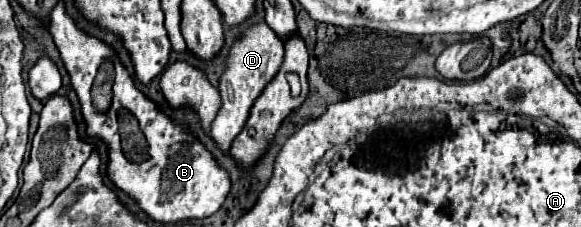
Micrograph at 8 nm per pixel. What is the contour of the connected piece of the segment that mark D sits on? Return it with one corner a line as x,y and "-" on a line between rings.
256,21
252,25
248,25
244,29
244,33
240,33
236,37
236,41
232,43
230,51
228,51
228,59
226,59
226,67
224,73
220,77
220,97
222,97
222,107
216,113
216,119
212,121
212,129
210,135
212,139
224,149
230,149
232,139
242,131
246,119
248,119
248,111
252,107
252,103
256,101
256,97
262,93
262,89
266,87
266,83
276,75
280,63
282,63
282,41
276,37
276,33
272,33
272,29
268,29
266,21

